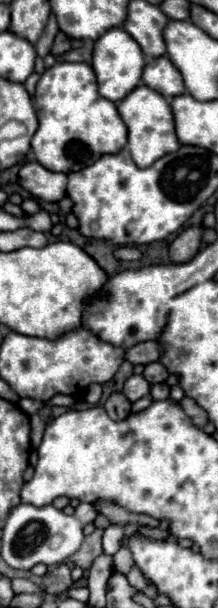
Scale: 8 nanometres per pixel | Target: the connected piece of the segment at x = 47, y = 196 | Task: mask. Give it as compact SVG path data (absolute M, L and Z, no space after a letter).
M26 162L20 168L20 184L44 202L60 202L66 196L66 174L56 174L38 162Z

